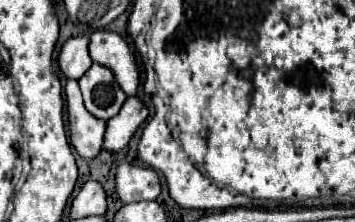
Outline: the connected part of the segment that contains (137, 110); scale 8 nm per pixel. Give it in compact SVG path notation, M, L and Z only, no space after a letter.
M130 96L124 102L120 114L116 114L114 118L108 120L104 148L110 150L110 152L122 150L130 142L130 138L134 136L134 132L138 130L138 126L148 118L148 114L150 114L150 110L142 102L142 98Z

